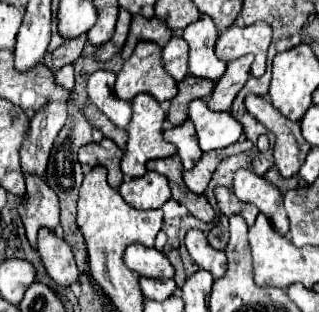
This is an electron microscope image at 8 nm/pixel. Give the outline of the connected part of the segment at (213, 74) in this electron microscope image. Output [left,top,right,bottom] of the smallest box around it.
[182,16,226,80]

